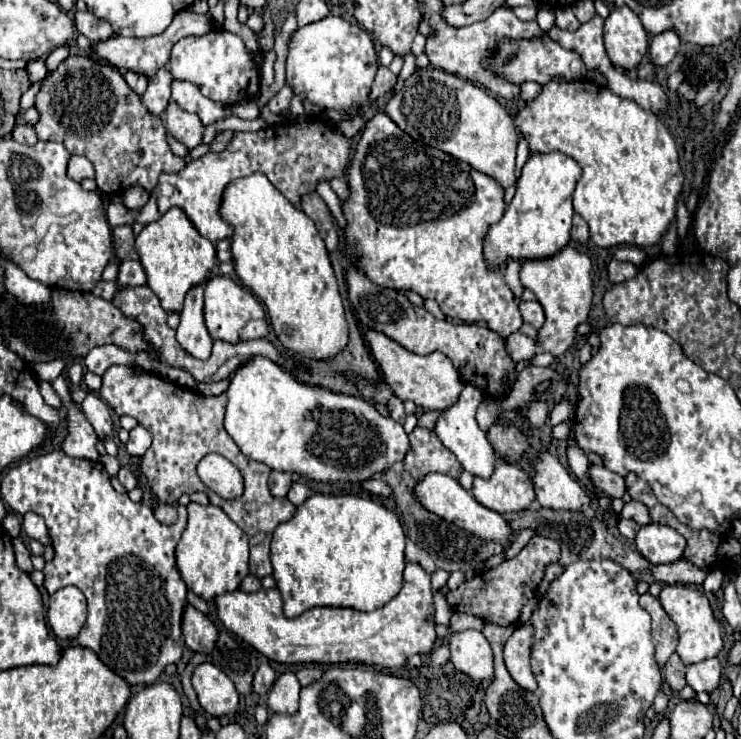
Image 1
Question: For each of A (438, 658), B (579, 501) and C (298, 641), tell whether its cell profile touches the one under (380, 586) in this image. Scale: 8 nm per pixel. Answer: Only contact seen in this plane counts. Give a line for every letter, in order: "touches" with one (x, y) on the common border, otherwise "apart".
A: apart
B: apart
C: touches (340, 606)

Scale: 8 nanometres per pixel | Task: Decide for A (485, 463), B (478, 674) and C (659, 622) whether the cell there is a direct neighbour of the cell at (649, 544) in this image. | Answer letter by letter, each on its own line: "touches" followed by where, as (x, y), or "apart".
A: apart
B: apart
C: apart

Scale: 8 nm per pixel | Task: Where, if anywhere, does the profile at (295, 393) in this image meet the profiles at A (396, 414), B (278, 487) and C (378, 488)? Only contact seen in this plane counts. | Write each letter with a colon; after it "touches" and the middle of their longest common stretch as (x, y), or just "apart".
A: touches (395, 421)
B: touches (284, 471)
C: touches (369, 479)

